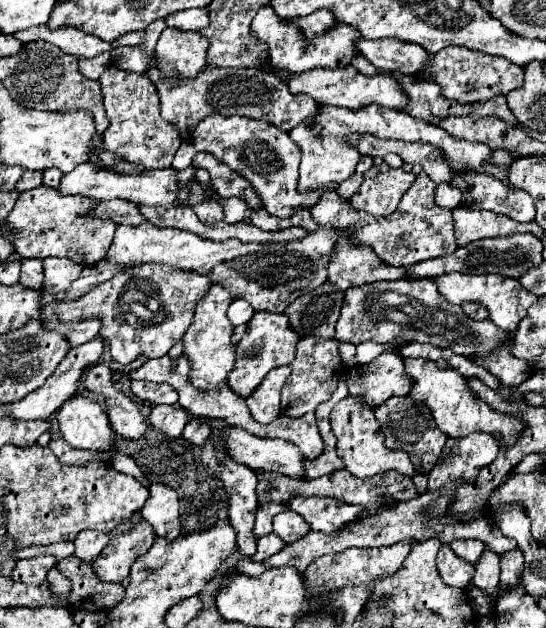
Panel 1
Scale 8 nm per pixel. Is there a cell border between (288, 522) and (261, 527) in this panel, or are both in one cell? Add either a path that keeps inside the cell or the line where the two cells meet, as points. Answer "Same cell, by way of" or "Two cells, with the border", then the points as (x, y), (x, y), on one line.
Two cells, with the border (273, 532), (274, 517), (276, 517), (278, 513), (282, 513), (282, 511), (287, 510), (287, 508)

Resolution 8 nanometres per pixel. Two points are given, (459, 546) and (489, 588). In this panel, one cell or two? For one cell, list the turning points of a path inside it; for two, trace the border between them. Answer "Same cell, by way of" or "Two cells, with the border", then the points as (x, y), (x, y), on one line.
Two cells, with the border (474, 566), (483, 557), (484, 551), (486, 550)

